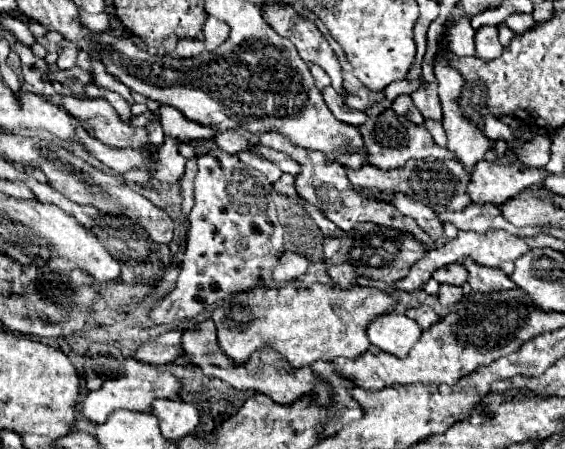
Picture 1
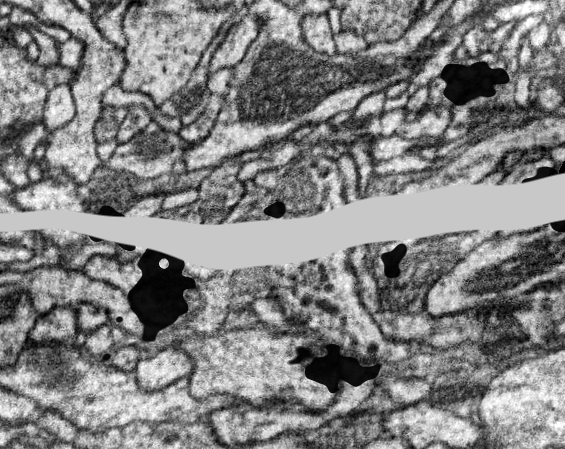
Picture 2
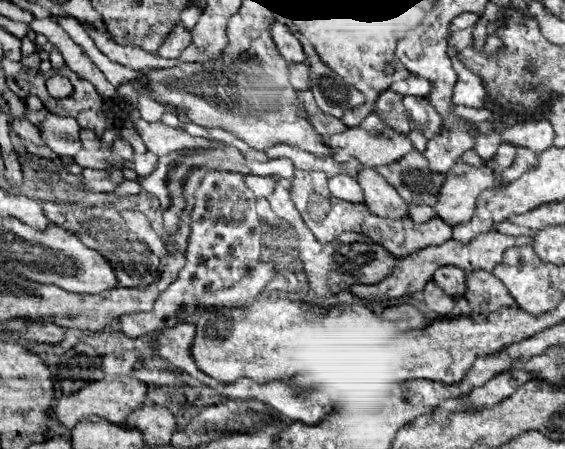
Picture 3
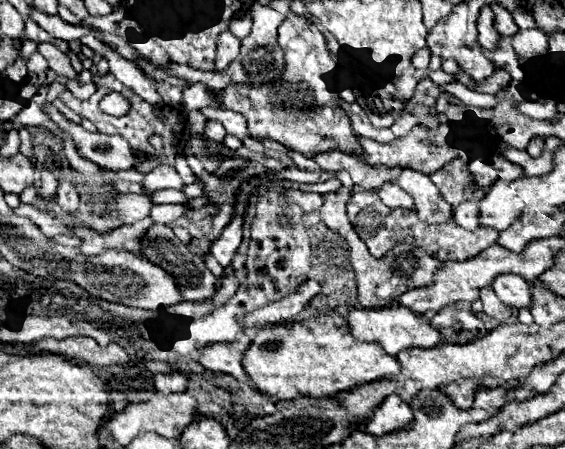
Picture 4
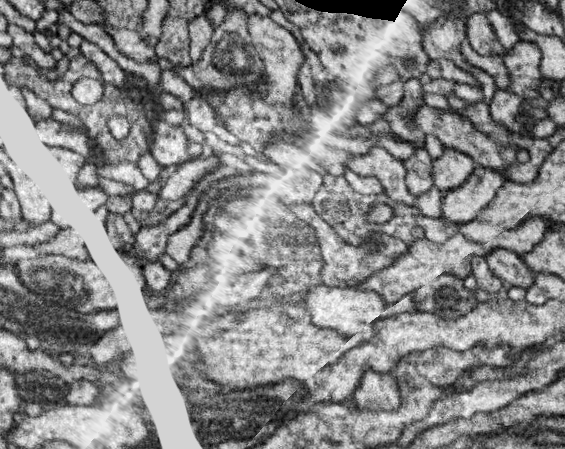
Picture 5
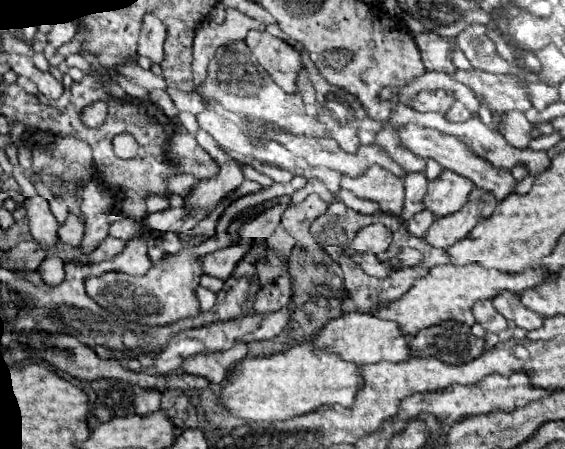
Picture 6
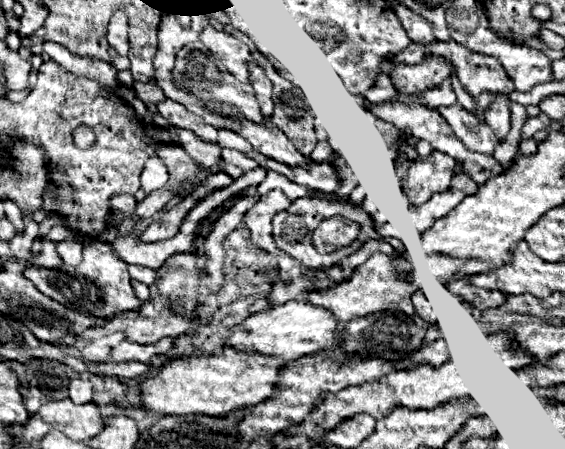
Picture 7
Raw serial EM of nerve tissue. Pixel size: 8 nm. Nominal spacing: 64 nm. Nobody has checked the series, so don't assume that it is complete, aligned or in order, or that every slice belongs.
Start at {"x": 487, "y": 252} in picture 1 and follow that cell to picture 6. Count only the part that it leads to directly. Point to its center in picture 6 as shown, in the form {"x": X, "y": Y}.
{"x": 448, "y": 293}

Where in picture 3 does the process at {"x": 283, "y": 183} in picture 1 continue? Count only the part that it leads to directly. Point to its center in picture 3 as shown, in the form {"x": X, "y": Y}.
{"x": 353, "y": 259}

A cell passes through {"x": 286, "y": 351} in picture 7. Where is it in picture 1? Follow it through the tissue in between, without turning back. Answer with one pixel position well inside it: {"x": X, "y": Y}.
{"x": 396, "y": 334}

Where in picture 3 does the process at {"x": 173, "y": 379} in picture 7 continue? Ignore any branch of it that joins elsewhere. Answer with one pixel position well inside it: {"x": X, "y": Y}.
{"x": 271, "y": 340}

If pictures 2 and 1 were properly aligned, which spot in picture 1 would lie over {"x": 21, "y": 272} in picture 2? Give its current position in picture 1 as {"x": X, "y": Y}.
{"x": 525, "y": 238}

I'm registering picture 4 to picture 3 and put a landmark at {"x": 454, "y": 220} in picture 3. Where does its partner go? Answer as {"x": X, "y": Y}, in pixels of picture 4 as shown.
{"x": 508, "y": 223}

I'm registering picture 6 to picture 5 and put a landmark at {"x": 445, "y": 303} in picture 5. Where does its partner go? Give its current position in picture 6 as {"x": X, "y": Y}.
{"x": 452, "y": 344}

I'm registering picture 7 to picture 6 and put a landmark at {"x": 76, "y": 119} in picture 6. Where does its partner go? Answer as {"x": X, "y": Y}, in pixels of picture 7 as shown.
{"x": 39, "y": 109}

